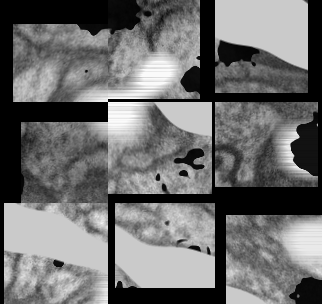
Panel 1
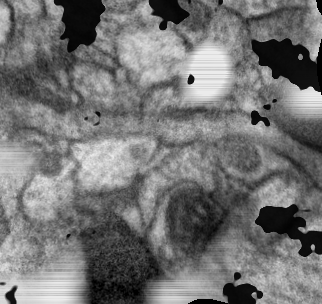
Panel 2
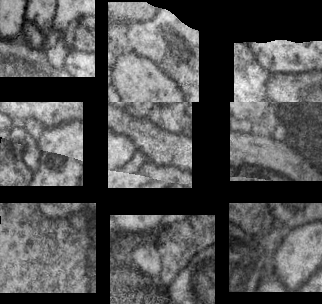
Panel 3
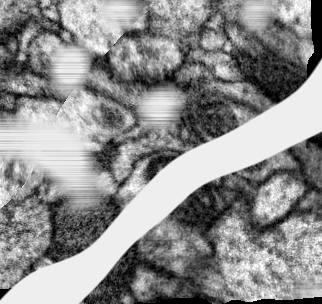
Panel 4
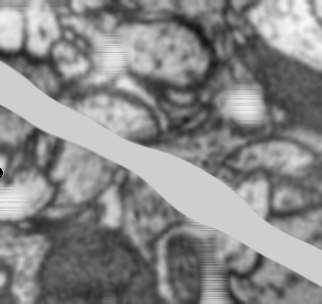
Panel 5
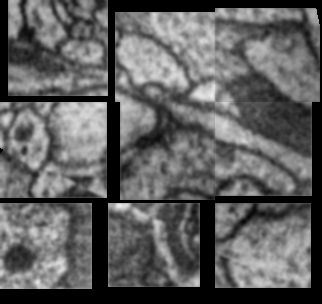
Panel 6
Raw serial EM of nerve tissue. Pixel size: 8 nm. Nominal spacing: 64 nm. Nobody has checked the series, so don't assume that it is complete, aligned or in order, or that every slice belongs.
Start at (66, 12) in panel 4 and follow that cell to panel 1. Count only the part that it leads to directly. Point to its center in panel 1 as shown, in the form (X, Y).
(196, 227)

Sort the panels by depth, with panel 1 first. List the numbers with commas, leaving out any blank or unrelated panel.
1, 5, 6, 3, 2, 4

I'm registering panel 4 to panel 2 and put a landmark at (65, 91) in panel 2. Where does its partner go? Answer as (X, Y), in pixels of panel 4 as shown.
(13, 53)

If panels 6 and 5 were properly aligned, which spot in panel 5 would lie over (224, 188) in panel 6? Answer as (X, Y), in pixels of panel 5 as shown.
(243, 177)

